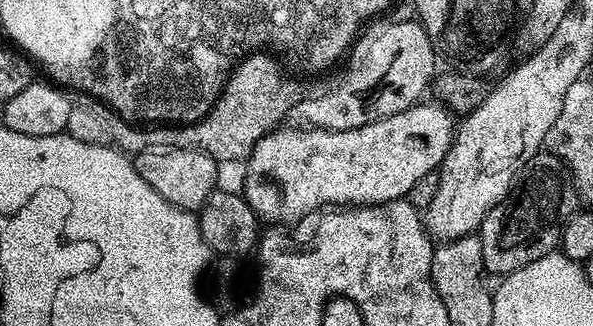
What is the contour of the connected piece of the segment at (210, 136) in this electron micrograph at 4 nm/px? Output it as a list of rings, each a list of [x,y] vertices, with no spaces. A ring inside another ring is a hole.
[[[264,57],[252,58],[252,61],[248,61],[244,68],[236,73],[236,77],[233,77],[224,100],[220,101],[216,112],[212,112],[203,125],[197,125],[194,129],[151,134],[128,129],[128,126],[112,119],[112,129],[116,141],[119,142],[117,149],[125,155],[135,155],[147,149],[163,149],[168,144],[171,149],[197,149],[210,155],[216,162],[223,162],[224,149],[251,151],[267,133],[277,128],[283,122],[280,120],[284,116],[287,118],[292,108],[301,99],[309,96],[310,89],[304,85],[307,84],[301,83],[295,76],[283,71],[276,73],[272,61],[264,60]]]

